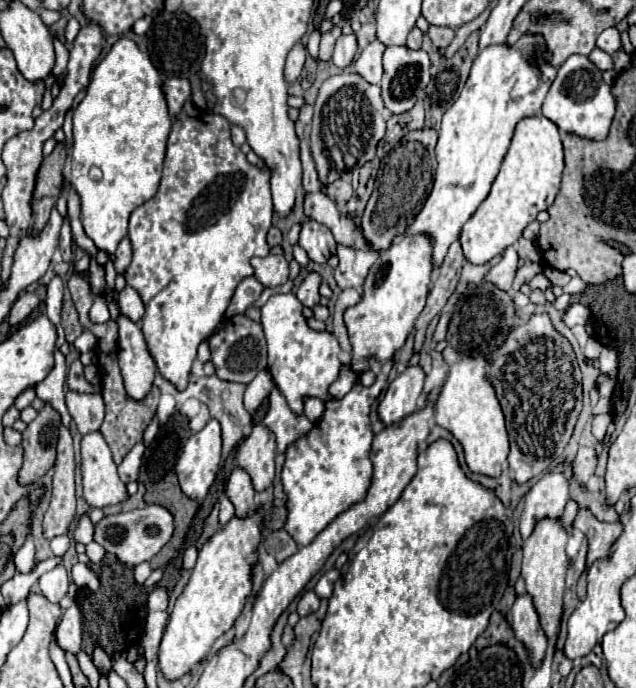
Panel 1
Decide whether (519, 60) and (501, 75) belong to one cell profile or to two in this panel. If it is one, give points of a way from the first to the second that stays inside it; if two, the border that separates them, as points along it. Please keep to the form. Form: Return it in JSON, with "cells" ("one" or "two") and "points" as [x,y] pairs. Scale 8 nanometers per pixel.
{"cells":"one","points":[[511,69]]}

